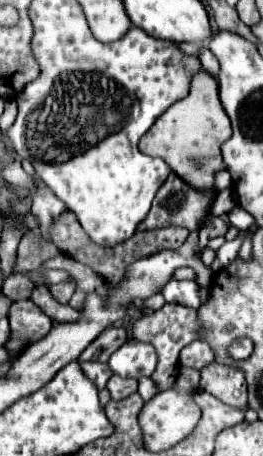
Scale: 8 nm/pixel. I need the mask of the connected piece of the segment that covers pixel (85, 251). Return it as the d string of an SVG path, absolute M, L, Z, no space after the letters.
M69 210L63 212L63 218L59 218L59 222L55 222L55 226L51 228L51 238L55 238L55 246L75 258L77 262L83 262L83 264L89 264L89 268L93 268L99 276L103 276L107 280L107 284L117 284L123 274L125 274L125 268L135 262L137 258L141 256L149 256L149 254L155 254L159 250L167 250L167 248L179 248L185 238L187 238L189 230L187 228L179 228L179 226L167 226L167 228L159 228L159 230L149 230L149 232L135 232L129 240L125 242L119 242L115 246L99 246L95 244L87 234L85 230L81 228L79 220L75 218L75 214L71 214Z

